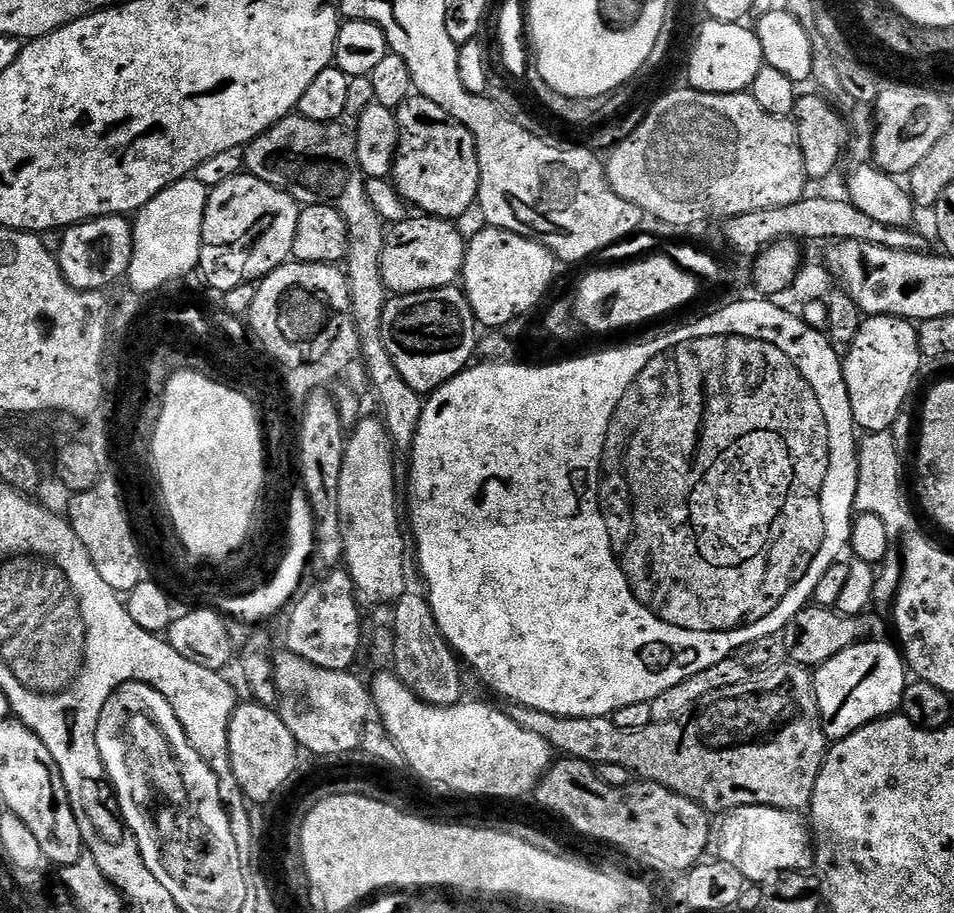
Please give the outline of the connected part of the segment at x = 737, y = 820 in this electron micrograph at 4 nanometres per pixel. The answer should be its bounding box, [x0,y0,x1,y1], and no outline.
[707,806,814,878]

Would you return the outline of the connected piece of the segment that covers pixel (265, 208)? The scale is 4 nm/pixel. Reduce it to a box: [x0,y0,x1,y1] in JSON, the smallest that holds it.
[202,174,301,246]

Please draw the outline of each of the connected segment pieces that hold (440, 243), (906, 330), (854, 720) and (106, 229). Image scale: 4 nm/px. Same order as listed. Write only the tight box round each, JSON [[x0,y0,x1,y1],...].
[[382,214,468,296],[842,316,922,433],[814,638,910,742],[58,216,132,292]]

